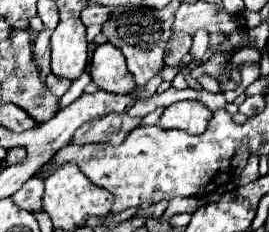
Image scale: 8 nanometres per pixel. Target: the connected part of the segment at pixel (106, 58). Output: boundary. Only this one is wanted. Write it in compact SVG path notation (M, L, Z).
M110 43L98 45L92 61L90 61L90 75L96 85L102 91L108 93L134 93L136 83L134 77L130 77L126 69L126 61L122 57L122 51Z

